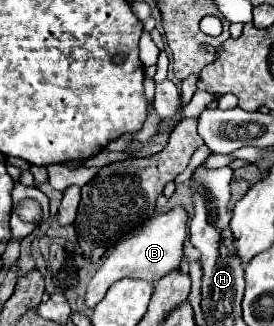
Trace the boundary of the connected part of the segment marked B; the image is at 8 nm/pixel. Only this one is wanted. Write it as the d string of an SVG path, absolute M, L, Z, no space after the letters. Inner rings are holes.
M176 206L168 212L156 214L148 224L138 230L132 238L120 242L110 256L104 260L104 264L94 274L92 282L88 284L86 292L86 306L94 308L108 292L108 288L122 278L144 278L146 282L156 282L162 276L170 274L170 270L176 270L182 262L182 246L186 240L186 224L188 224L188 212L182 206Z

